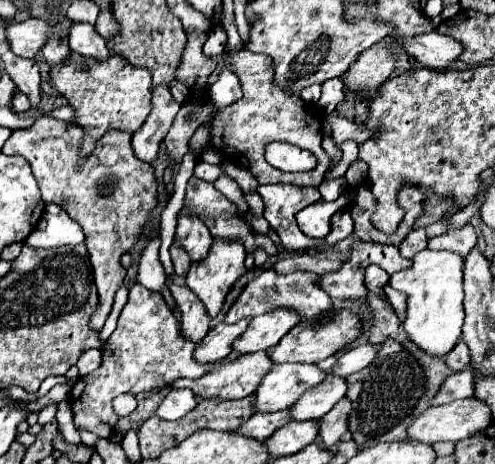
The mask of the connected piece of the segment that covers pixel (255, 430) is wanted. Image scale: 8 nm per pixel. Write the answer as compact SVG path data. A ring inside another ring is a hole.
M290 408L280 410L280 412L272 412L272 414L270 412L258 412L246 424L242 424L236 432L250 436L250 438L256 438L256 440L266 440L268 436L272 436L272 432L276 428L282 428L284 424L288 424L290 418L292 418Z

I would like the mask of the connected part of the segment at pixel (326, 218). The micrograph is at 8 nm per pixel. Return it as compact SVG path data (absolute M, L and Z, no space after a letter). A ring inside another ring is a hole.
M345 192L336 201L316 202L302 208L296 214L296 222L300 230L310 238L326 238L330 232L330 216L336 210L347 207L350 201L352 202L352 198L352 194Z

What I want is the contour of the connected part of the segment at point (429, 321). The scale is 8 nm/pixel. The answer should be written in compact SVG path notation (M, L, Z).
M424 248L412 258L412 268L400 270L390 276L388 284L406 294L406 320L404 330L408 332L410 340L416 342L422 350L434 356L448 354L454 344L460 340L462 322L464 322L464 256L456 256L456 252L444 250L430 250Z

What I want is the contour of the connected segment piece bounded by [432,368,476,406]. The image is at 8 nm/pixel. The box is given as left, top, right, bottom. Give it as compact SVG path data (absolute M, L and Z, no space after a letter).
M466 368L464 372L458 372L458 374L452 374L444 380L442 388L438 390L438 394L434 396L432 404L448 404L452 400L458 400L458 398L468 398L474 394L474 372L470 368Z

